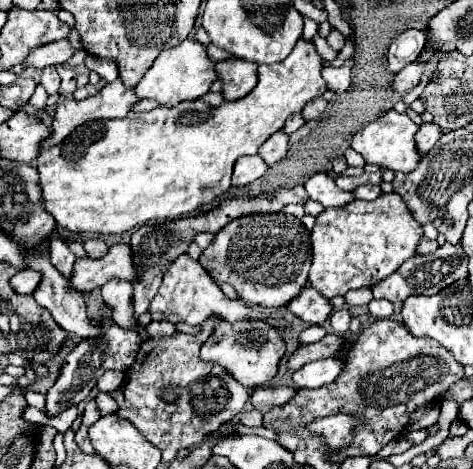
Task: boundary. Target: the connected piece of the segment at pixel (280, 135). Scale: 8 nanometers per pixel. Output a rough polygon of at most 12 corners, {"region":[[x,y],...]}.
{"region":[[285,132],[261,144],[259,156],[273,166],[287,154]]}

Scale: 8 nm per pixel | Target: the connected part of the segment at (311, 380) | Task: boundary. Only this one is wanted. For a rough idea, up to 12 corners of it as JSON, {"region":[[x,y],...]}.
{"region":[[353,342],[339,356],[309,362],[293,374],[297,388],[321,388],[343,372]]}

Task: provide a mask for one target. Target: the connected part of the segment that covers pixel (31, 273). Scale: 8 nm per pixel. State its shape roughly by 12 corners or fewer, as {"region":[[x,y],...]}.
{"region":[[21,270],[13,276],[11,288],[17,294],[31,294],[41,274]]}

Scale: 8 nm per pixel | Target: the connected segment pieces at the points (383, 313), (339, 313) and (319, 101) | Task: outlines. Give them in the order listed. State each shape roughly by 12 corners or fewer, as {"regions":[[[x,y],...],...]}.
{"regions":[[[371,300],[369,312],[375,318],[389,318],[389,300]],[[335,310],[329,316],[331,330],[343,334],[349,330],[349,310]],[[315,98],[301,110],[305,122],[325,110],[325,100]]]}

